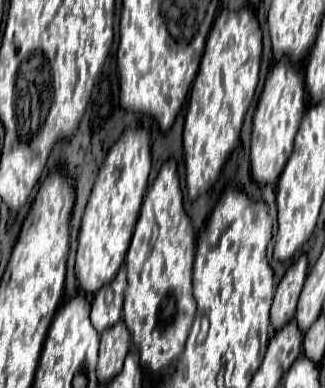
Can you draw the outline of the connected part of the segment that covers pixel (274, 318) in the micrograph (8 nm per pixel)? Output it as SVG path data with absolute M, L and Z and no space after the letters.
M301 254L285 272L285 276L281 278L275 290L275 298L271 306L271 324L275 330L283 328L295 316L295 308L305 276L307 276L307 256Z

